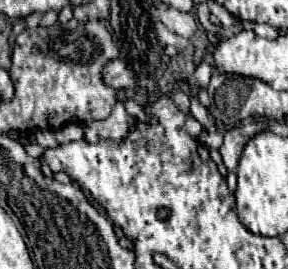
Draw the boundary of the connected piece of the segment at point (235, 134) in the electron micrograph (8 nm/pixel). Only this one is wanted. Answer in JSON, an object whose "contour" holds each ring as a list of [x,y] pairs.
{"contour":[[[259,120],[259,122],[251,122],[251,124],[241,124],[241,126],[235,126],[231,130],[225,132],[225,140],[219,148],[221,156],[223,156],[223,164],[229,172],[233,172],[239,164],[239,158],[241,158],[241,152],[245,148],[245,144],[259,132],[267,130],[267,122]]]}

